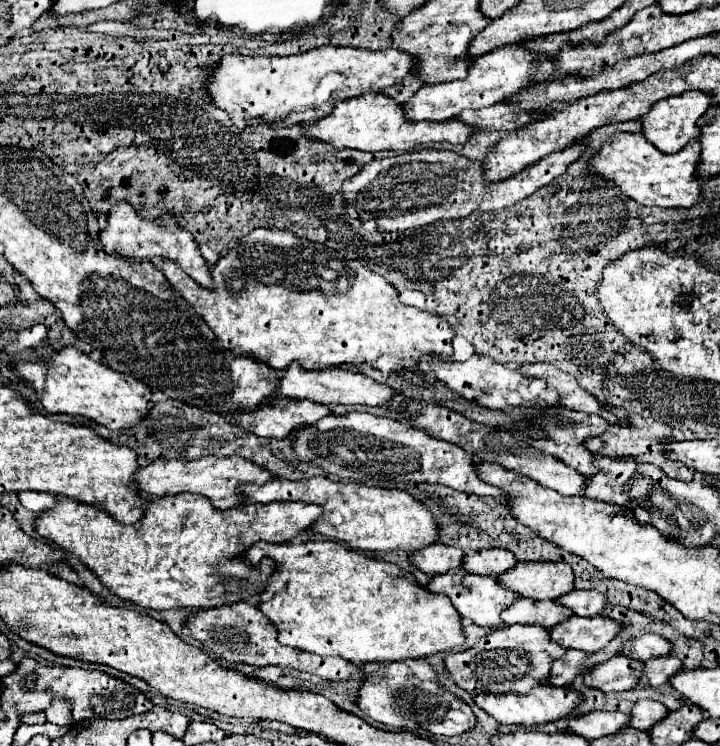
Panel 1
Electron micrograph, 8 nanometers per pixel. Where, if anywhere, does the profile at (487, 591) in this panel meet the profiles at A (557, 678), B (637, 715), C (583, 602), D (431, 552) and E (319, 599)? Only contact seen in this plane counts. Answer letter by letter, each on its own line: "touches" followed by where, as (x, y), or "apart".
A: apart
B: apart
C: apart
D: touches (445, 572)
E: touches (447, 597)

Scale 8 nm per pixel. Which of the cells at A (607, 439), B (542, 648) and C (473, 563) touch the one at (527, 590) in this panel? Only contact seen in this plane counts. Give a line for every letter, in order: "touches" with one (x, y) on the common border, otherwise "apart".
A: apart
B: apart
C: touches (507, 570)

